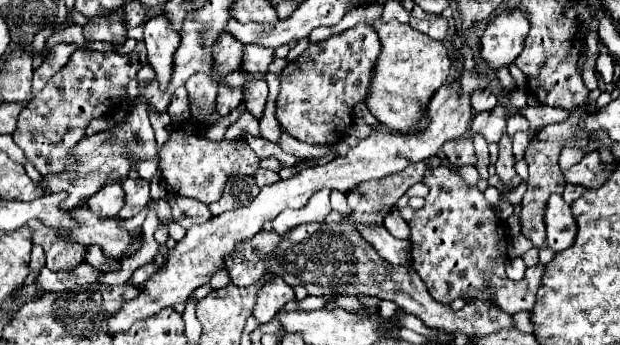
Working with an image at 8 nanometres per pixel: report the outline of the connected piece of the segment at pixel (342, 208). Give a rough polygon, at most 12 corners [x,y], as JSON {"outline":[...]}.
{"outline":[[332,190],[332,210],[342,216],[350,214],[350,206],[342,192]]}

